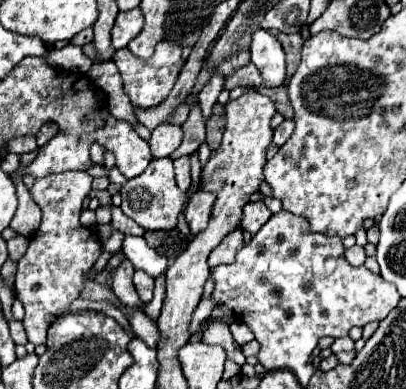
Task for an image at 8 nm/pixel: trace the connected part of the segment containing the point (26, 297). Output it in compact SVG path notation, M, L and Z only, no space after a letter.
M64 171L38 179L30 195L42 209L40 229L32 235L26 255L18 261L16 299L24 305L24 329L28 341L42 345L46 341L46 329L60 313L64 313L72 299L82 291L82 283L88 277L88 271L100 257L100 241L94 229L82 227L78 217L82 211L82 199L88 195L92 177L84 171Z

